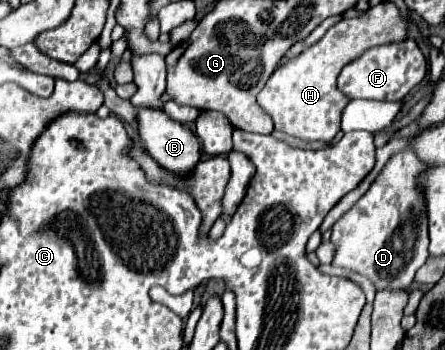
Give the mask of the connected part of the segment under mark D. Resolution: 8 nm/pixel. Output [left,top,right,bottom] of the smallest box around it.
[330,149,428,291]

